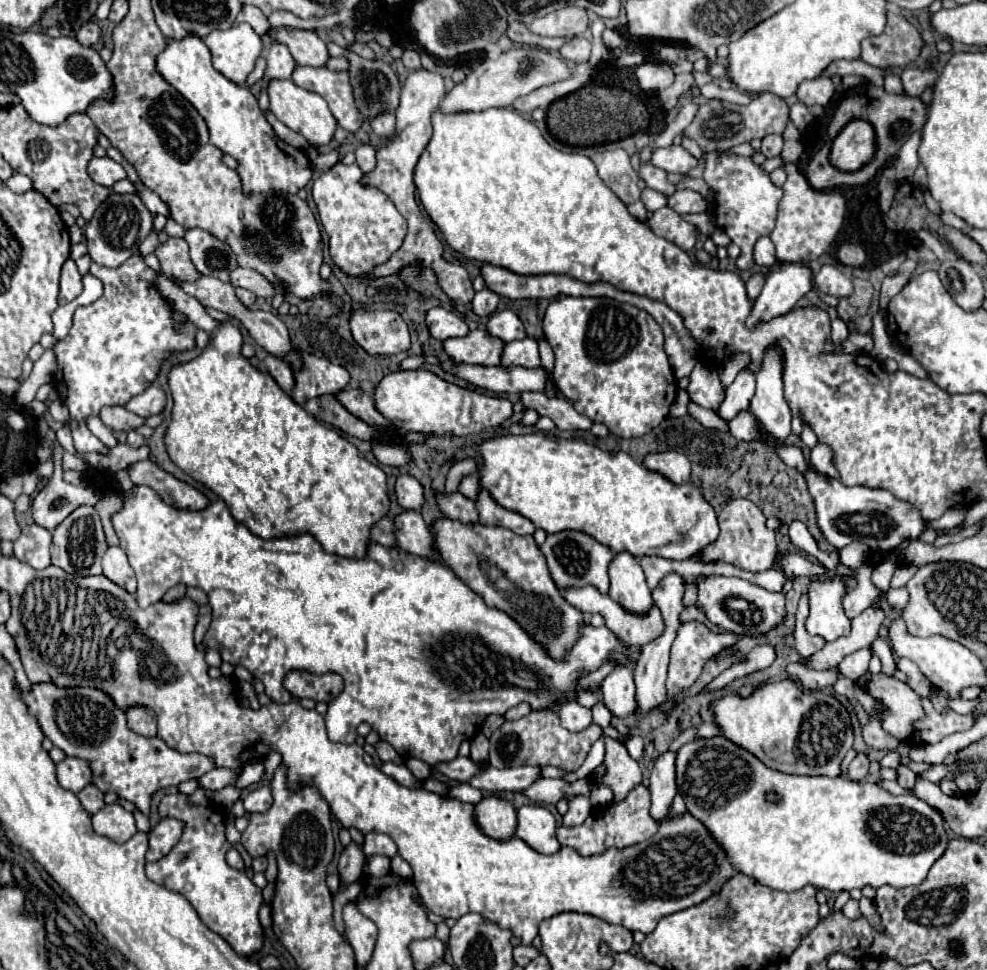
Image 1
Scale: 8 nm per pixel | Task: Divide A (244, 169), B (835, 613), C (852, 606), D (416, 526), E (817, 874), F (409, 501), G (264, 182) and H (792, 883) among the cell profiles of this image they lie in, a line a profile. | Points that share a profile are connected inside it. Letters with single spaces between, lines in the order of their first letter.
A G
B
C
D
E H
F

